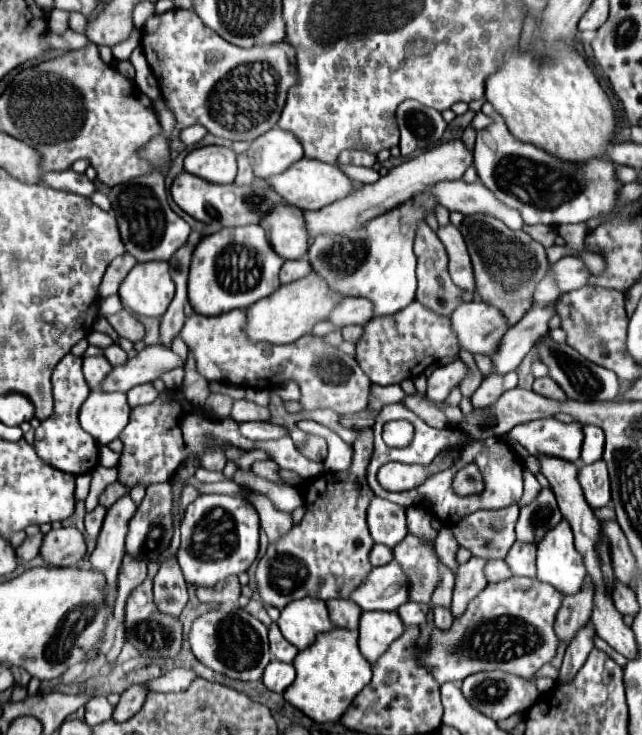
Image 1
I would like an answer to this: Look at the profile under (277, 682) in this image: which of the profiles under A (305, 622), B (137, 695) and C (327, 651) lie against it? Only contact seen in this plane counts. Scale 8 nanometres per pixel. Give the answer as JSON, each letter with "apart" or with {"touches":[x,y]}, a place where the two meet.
{"A":"apart","B":"apart","C":{"touches":[294,677]}}

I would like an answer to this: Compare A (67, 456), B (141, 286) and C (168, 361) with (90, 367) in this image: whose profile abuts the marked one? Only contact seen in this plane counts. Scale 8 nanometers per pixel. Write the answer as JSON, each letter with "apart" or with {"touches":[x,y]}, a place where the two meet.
{"A":{"touches":[84,375]},"B":"apart","C":{"touches":[104,377]}}

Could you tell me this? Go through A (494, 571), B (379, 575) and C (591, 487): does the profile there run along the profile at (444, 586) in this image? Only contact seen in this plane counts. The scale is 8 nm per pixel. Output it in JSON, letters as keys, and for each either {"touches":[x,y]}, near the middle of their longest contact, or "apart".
{"A":"apart","B":"apart","C":"apart"}

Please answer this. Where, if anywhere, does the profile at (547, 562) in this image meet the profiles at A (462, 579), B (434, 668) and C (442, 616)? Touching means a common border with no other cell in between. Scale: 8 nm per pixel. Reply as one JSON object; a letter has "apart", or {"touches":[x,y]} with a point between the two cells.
{"A":"apart","B":{"touches":[551,586]},"C":"apart"}

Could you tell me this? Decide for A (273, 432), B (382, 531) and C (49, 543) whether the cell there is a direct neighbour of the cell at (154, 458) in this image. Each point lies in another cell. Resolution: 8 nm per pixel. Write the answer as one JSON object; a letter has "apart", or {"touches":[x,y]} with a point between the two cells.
{"A":{"touches":[242,434]},"B":"apart","C":"apart"}

